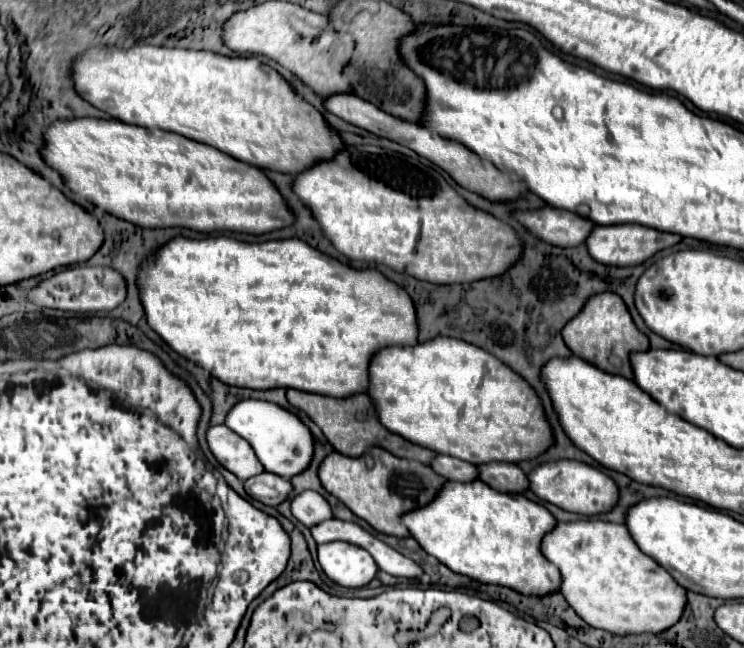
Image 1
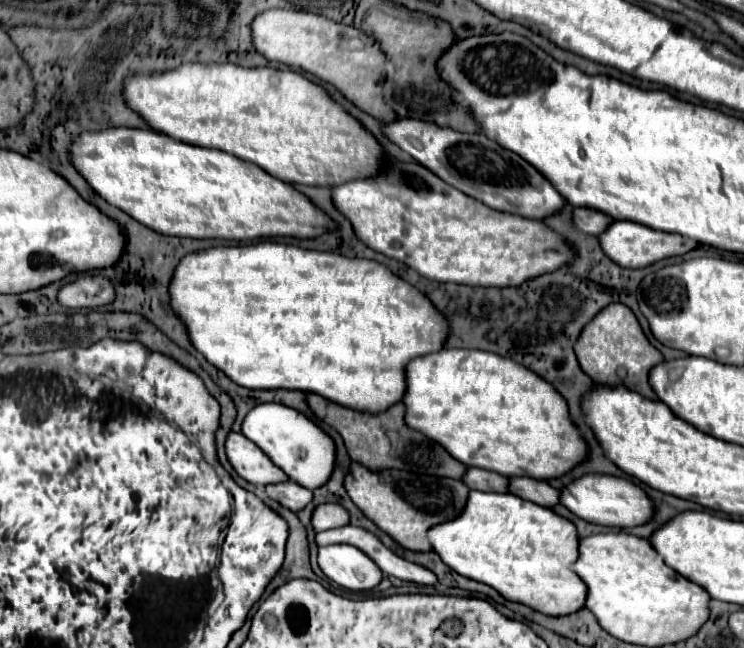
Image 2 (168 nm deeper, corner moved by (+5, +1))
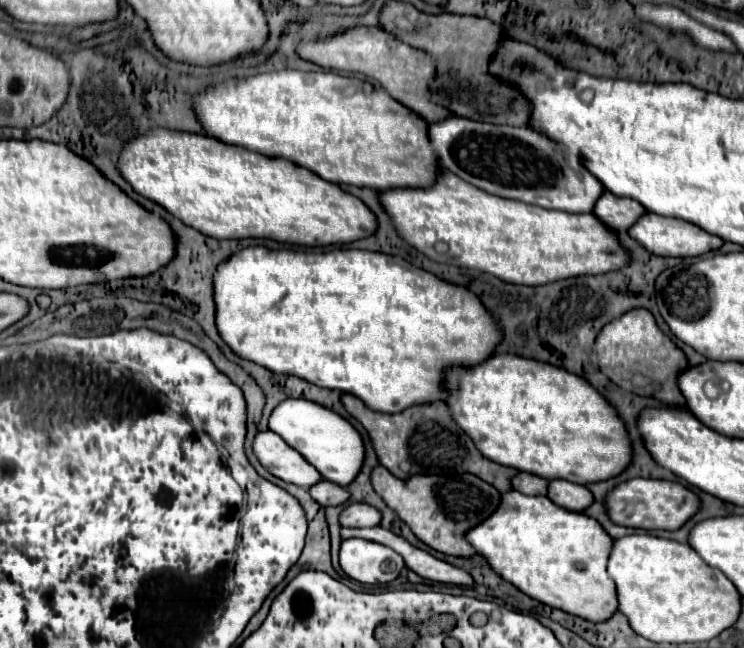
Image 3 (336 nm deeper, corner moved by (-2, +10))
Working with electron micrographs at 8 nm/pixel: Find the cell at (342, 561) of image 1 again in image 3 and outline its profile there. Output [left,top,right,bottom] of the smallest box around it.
[340,540,404,584]

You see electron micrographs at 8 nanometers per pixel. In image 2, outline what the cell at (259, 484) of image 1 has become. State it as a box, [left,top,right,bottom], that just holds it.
[265,481,313,511]

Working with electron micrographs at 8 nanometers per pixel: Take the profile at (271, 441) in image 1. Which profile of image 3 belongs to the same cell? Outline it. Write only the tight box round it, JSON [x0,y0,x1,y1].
[270,400,364,486]

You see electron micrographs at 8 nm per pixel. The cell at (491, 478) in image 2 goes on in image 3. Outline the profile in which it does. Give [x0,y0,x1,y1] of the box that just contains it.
[512,472,548,496]

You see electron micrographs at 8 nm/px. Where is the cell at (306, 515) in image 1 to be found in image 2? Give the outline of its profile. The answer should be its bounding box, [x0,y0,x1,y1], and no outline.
[311,503,349,531]

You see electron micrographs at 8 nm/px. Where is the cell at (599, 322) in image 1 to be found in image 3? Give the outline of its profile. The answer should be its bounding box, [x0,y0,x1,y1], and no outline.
[596,310,690,406]

